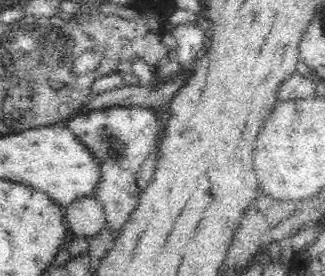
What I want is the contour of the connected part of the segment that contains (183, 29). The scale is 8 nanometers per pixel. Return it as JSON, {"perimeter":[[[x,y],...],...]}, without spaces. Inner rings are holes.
{"perimeter":[[[186,22],[174,28],[168,29],[172,36],[176,38],[176,58],[182,69],[192,66],[195,58],[201,56],[200,48],[204,46],[204,22]]]}

